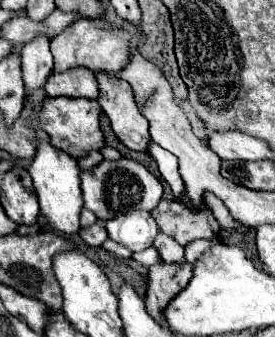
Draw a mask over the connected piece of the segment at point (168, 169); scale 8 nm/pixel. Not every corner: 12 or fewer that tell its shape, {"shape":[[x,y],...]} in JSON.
{"shape":[[153,140],[149,154],[157,160],[163,180],[179,200],[185,184],[177,170],[177,158]]}

